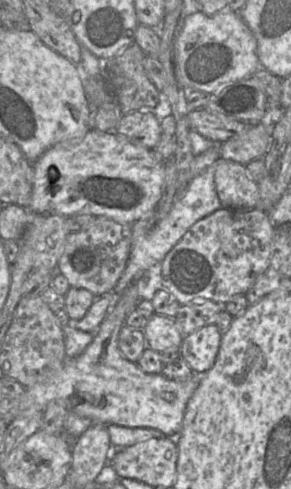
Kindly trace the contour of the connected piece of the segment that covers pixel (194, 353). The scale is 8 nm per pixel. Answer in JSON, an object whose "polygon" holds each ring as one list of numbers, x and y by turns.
{"polygon":[[210,324,184,336,179,352,193,372,204,374,213,367,222,333,217,324]]}

